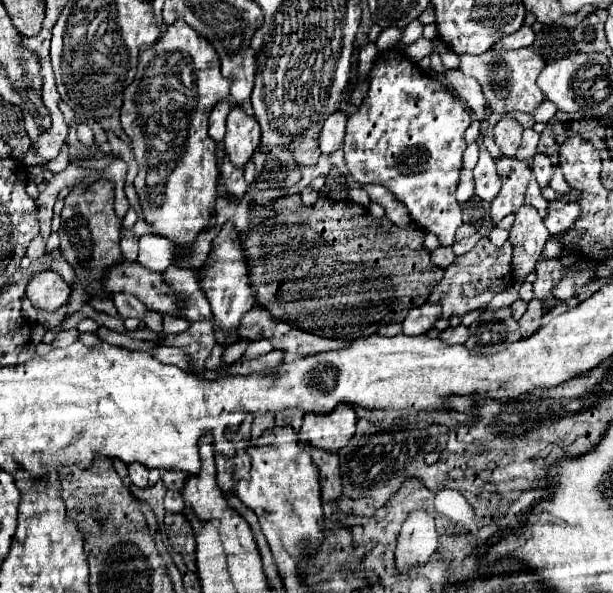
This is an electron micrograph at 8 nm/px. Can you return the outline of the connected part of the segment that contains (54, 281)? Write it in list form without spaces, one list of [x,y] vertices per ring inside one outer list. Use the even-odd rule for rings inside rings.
[[[41,271],[33,275],[27,285],[27,299],[31,301],[31,305],[45,311],[55,311],[63,307],[69,299],[69,293],[69,285],[55,271]]]

